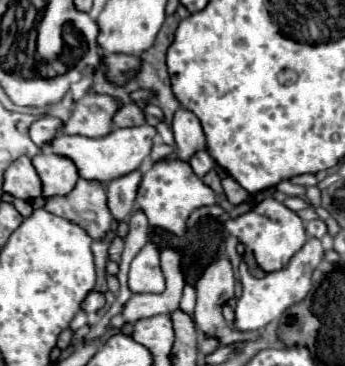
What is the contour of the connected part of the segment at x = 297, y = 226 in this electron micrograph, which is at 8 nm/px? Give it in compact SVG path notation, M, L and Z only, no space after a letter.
M263 199L249 213L245 213L245 215L241 215L237 219L227 221L225 229L233 237L237 237L245 247L249 247L253 251L257 265L265 273L281 271L283 267L287 267L291 257L307 241L307 231L303 227L303 221L297 217L297 213L293 213L291 209L287 209L283 203L279 203L275 199Z

